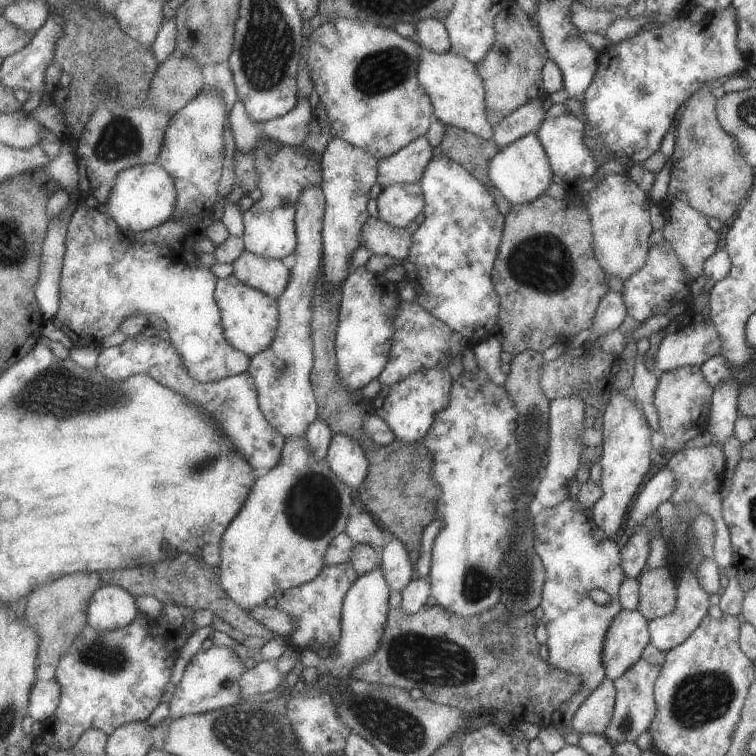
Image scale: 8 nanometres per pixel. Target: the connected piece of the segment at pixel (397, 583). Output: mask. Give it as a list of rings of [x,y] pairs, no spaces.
[[[397,538],[385,545],[382,550],[382,569],[393,591],[402,593],[415,577],[414,562],[407,545]]]

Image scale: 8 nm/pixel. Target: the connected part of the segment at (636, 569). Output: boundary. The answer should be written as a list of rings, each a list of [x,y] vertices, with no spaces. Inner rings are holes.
[[[635,528],[635,533],[620,549],[620,567],[624,578],[637,579],[645,570],[645,560],[649,554],[651,541],[643,528]]]

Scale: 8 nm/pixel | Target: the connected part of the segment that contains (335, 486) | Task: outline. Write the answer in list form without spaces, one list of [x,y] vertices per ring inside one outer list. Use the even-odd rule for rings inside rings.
[[[305,435],[286,438],[286,445],[283,449],[281,462],[269,470],[266,475],[257,479],[253,487],[252,493],[249,495],[248,501],[245,503],[244,509],[237,515],[237,518],[229,525],[228,532],[224,534],[224,542],[222,543],[222,575],[221,582],[229,596],[239,603],[246,611],[253,610],[256,606],[264,605],[267,598],[271,598],[275,593],[289,590],[292,586],[298,587],[320,576],[324,568],[327,566],[326,557],[328,550],[331,548],[333,541],[345,533],[348,528],[348,522],[351,518],[351,506],[353,506],[353,490],[352,488],[332,469],[327,459],[320,459],[316,455],[316,450],[312,447],[309,439]]]

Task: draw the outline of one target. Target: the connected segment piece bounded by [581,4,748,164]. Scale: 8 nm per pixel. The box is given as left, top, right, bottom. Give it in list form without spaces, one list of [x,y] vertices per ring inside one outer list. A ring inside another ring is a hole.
[[[729,4],[725,8],[707,11],[697,23],[681,17],[647,31],[639,30],[632,37],[605,45],[598,52],[597,68],[581,100],[584,121],[594,124],[602,141],[610,148],[613,157],[629,157],[633,164],[643,162],[659,150],[662,136],[683,104],[703,82],[713,83],[734,75],[748,65],[736,45],[737,11]]]

